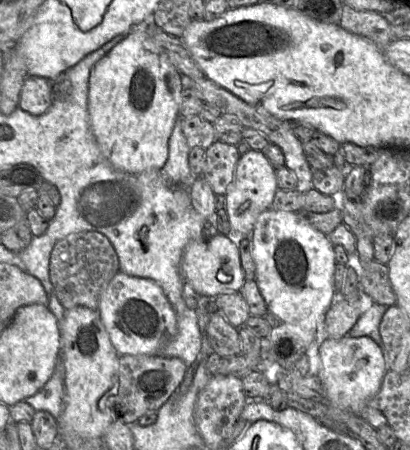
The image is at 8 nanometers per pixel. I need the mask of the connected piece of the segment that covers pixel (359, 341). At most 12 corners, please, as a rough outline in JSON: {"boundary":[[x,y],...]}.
{"boundary":[[370,337],[319,345],[325,401],[360,415],[387,372]]}

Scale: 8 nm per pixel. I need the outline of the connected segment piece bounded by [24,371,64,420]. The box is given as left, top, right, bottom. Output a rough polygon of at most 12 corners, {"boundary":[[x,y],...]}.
{"boundary":[[54,371],[24,402],[57,420],[64,407],[63,377]]}

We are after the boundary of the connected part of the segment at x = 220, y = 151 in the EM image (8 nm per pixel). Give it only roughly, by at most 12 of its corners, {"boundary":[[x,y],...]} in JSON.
{"boundary":[[215,140],[206,149],[203,177],[216,195],[234,179],[236,145]]}

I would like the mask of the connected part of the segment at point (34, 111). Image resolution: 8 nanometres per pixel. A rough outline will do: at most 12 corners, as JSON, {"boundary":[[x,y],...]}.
{"boundary":[[27,76],[19,108],[44,114],[52,105],[50,82]]}

